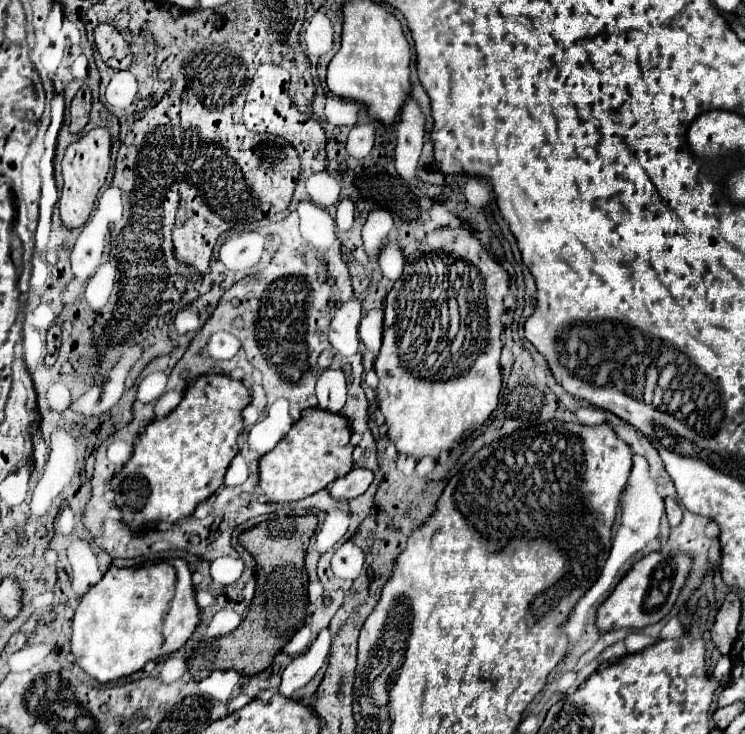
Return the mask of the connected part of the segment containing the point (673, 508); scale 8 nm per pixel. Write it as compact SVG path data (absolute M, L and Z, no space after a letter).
M665 498L665 508L667 508L667 518L669 518L669 524L671 526L677 526L681 522L681 508L677 504L677 500L673 498Z

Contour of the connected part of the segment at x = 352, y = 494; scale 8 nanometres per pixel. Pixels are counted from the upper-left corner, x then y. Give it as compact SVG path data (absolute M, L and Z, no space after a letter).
M355 466L347 476L341 476L341 478L337 478L333 482L329 494L331 494L333 500L349 502L349 500L361 496L369 488L371 480L373 480L373 472L371 470Z

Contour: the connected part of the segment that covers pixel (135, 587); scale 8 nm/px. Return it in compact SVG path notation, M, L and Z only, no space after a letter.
M167 560L139 568L111 566L105 576L89 588L75 610L75 616L71 620L71 652L85 674L97 682L111 682L141 670L149 660L157 660L179 650L189 640L197 624L199 608L195 604L191 572L185 560Z

